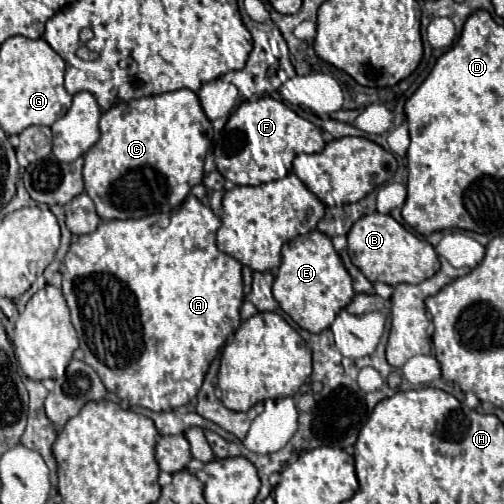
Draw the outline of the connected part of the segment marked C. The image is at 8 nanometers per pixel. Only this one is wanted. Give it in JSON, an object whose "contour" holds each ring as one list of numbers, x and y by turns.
{"contour":[[183,88,161,96,147,96,115,104,101,116,99,128,101,138,85,154,83,166,85,192,95,202,99,218,125,220,125,218,143,218,157,212,167,214,185,200,185,196,191,192,195,184,201,184,203,162,211,146,213,126,203,114,203,108,195,92]]}

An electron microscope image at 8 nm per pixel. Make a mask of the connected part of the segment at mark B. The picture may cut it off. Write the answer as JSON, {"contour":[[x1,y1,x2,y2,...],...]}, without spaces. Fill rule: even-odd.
{"contour":[[369,214,361,216,347,234,349,246,347,252,351,262,363,272,369,282,385,282,389,286,397,284,421,284,423,280,431,278,439,268,439,256,435,248,427,242,417,238,413,232,403,228,397,220,389,214]]}

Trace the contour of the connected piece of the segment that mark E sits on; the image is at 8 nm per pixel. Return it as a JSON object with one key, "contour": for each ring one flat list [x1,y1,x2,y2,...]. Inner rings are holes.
{"contour":[[313,230,283,244,283,262,273,282,273,296,303,330,323,332,333,324,341,308,351,304,355,290,349,272,331,244,331,238]]}

